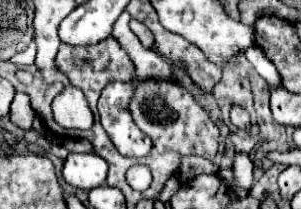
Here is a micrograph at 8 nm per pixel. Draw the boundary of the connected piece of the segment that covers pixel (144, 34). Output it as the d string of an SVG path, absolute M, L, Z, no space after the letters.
M130 20L130 28L132 28L132 32L142 40L142 44L144 46L148 46L148 42L152 42L154 40L154 36L152 36L152 32L142 24L142 22L138 22L138 20Z

